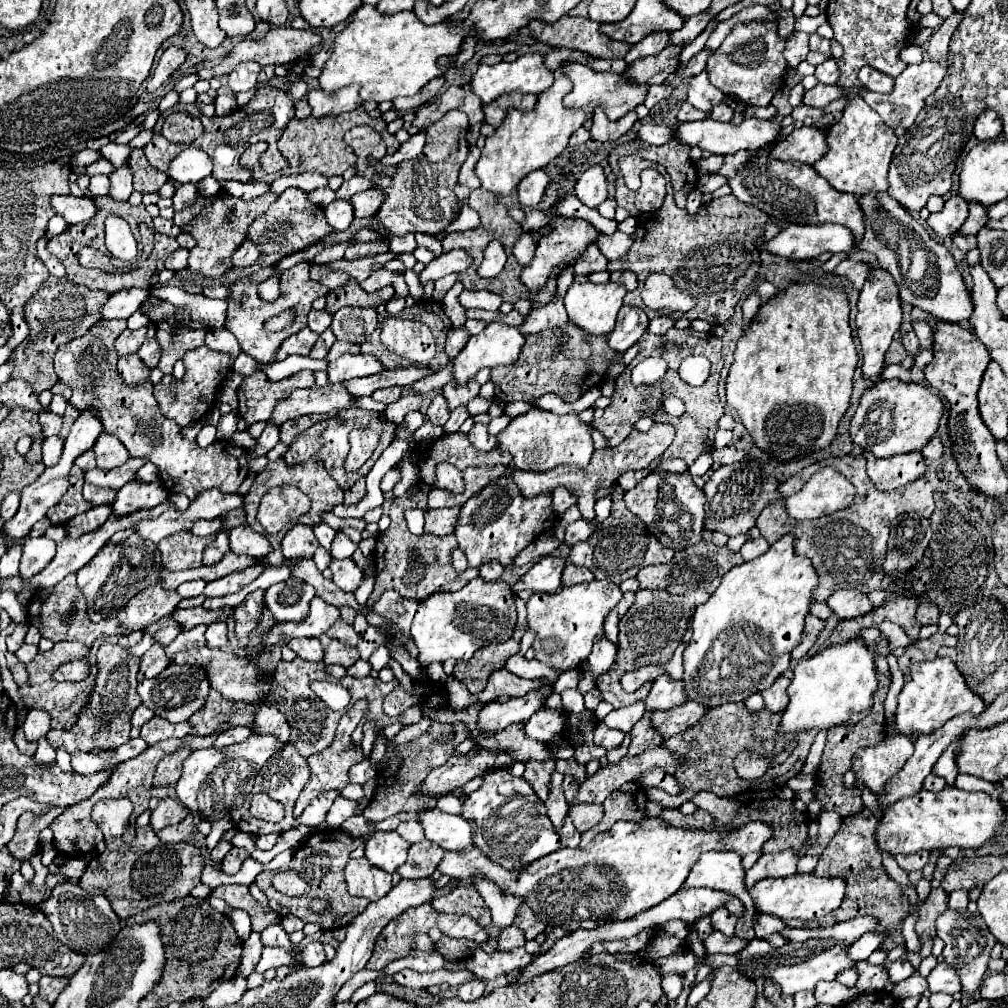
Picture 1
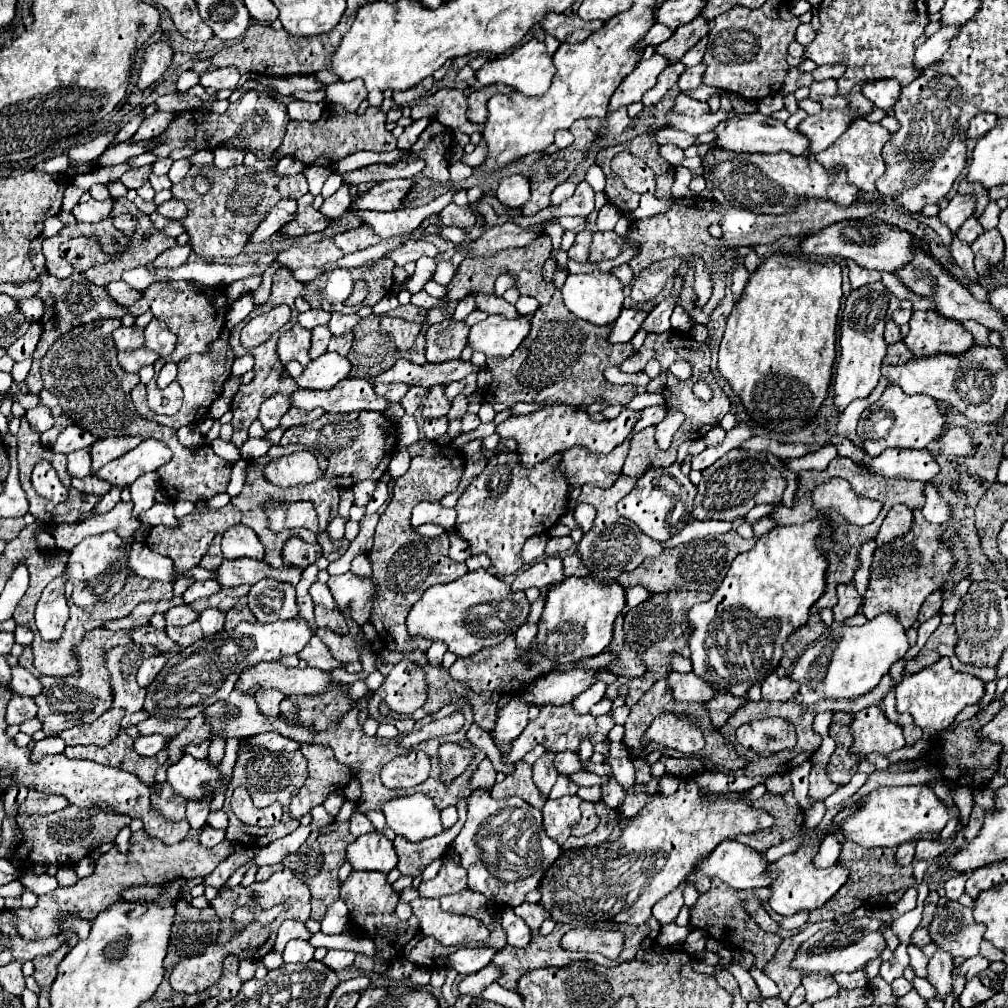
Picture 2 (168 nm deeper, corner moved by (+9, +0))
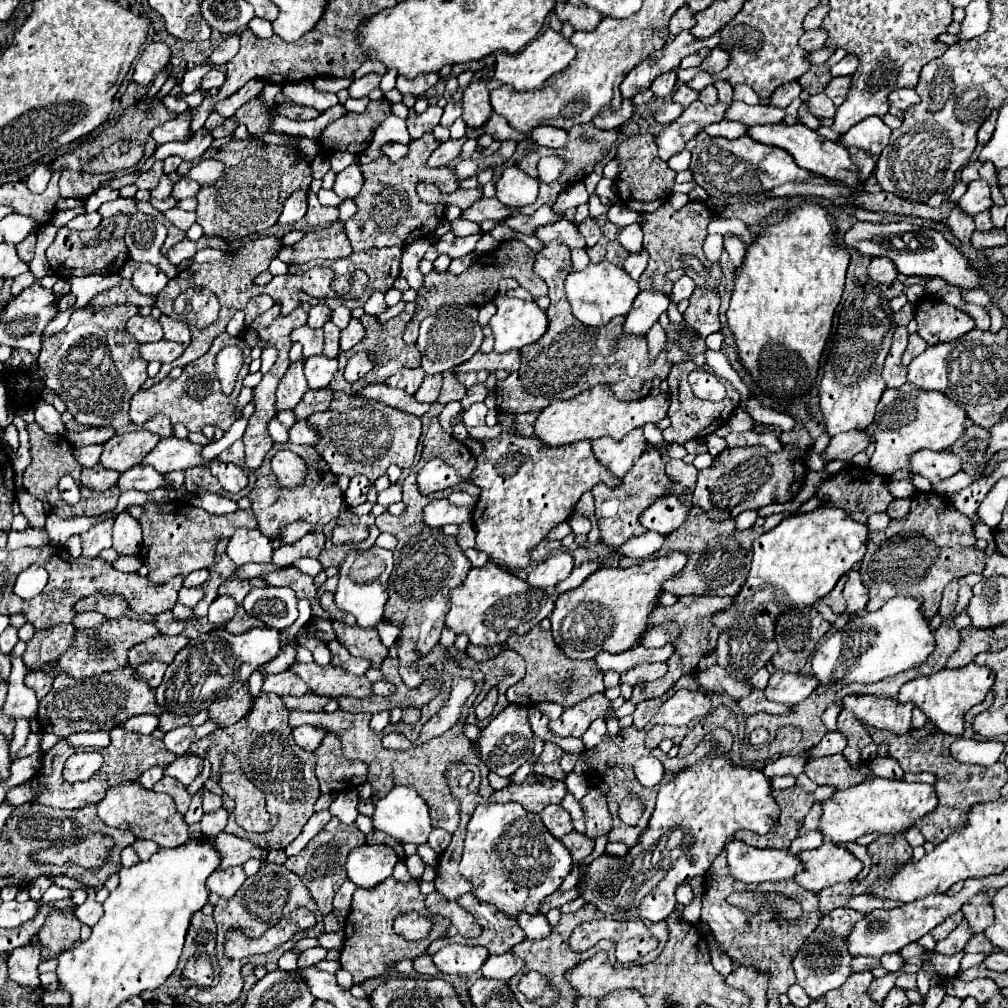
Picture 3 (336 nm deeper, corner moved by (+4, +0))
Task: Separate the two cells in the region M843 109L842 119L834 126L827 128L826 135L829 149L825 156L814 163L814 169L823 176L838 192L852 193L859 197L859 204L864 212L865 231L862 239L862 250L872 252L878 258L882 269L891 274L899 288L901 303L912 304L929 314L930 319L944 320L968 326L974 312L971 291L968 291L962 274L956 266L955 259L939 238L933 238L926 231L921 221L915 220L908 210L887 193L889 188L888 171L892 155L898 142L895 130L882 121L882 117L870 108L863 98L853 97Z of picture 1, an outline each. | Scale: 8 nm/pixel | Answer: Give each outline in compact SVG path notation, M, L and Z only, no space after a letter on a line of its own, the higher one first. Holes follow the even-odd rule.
M853 97L845 106L842 119L826 130L828 152L813 167L838 192L852 193L857 197L868 193L883 193L889 188L888 171L899 138L895 136L895 130L885 124L882 117L863 98Z
M887 191L883 193L868 193L859 197L859 204L864 212L865 231L862 239L862 250L872 252L878 258L882 269L891 274L899 288L901 303L912 304L929 314L930 319L944 320L963 326L968 326L970 317L974 312L971 291L968 291L962 274L956 266L955 259L948 248L939 238L933 238L926 231L921 221L915 220L908 210L904 209L899 202L890 197Z

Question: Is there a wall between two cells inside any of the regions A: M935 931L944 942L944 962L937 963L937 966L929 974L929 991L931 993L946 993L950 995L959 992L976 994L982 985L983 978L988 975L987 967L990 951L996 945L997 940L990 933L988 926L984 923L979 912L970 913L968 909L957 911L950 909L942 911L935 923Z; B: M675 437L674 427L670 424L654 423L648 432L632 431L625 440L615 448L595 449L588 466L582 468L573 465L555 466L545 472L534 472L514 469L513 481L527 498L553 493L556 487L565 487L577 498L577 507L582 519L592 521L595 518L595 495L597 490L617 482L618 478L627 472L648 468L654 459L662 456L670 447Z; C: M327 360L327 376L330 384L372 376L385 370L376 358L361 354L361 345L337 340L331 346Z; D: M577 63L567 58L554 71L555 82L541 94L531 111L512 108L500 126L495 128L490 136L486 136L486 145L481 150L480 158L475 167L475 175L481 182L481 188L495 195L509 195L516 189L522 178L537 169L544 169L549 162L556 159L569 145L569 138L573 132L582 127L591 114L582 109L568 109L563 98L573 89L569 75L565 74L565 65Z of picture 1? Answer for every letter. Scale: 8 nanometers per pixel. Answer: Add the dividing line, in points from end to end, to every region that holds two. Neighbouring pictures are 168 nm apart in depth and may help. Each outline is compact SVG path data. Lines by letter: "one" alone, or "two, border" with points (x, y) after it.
A: two, border (944, 961), (956, 971), (963, 991)
B: one
C: two, border (360, 354), (345, 352), (331, 361), (327, 361)
D: one

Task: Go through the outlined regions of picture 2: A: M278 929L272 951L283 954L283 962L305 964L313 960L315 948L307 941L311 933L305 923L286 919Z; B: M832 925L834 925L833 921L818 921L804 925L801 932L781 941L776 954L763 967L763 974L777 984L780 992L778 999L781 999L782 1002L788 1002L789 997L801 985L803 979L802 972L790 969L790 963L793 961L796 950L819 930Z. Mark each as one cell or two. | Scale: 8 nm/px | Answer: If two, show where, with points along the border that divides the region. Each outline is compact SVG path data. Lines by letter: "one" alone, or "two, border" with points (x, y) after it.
A: two, border (306, 941), (300, 938), (290, 940), (284, 946), (282, 953)
B: one

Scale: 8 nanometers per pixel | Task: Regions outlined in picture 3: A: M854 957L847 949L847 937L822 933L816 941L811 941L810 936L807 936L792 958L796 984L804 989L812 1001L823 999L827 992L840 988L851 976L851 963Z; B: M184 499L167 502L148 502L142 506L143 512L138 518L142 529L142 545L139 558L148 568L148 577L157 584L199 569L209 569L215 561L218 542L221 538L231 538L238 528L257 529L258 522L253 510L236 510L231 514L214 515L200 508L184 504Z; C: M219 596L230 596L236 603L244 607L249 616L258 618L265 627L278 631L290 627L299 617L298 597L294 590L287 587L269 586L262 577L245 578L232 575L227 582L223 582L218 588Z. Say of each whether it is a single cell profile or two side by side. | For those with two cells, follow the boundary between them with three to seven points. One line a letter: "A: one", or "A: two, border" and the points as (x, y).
A: one
B: one
C: two, border (268, 585), (254, 587), (243, 598), (241, 604)

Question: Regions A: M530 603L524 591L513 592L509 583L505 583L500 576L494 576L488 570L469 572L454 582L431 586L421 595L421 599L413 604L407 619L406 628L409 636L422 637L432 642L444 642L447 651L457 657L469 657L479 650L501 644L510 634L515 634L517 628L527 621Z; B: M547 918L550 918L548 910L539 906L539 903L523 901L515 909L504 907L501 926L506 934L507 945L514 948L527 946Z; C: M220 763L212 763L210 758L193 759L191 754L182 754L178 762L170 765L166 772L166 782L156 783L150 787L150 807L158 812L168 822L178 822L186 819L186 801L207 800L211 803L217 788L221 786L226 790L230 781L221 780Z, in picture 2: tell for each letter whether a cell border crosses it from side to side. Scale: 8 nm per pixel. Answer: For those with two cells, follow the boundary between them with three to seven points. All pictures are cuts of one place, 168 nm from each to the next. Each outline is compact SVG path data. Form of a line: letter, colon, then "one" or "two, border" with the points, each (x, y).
A: one
B: two, border (514, 909), (513, 911), (534, 932)
C: two, border (166, 780), (172, 789), (185, 801)

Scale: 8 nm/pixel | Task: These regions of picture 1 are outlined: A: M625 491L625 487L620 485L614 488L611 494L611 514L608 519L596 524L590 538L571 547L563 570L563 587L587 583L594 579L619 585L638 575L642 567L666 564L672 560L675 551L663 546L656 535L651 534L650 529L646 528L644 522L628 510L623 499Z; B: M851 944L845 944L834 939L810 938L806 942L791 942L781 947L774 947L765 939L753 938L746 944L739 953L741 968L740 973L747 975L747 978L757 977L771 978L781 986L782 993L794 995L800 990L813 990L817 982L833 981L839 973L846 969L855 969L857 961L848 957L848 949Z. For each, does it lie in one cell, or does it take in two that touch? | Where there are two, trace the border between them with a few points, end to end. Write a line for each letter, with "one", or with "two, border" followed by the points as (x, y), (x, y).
A: two, border (567, 561), (583, 565), (591, 572), (594, 578)
B: one

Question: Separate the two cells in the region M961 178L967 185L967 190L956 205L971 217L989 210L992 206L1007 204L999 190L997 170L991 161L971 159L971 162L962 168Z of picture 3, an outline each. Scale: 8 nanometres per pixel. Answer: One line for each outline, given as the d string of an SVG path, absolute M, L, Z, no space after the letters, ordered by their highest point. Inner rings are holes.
M971 159L971 162L962 168L961 178L966 185L969 182L973 182L973 180L983 179L990 187L992 201L995 202L995 205L1002 206L1007 204L999 190L997 170L995 170L991 161L981 162L979 159Z
M979 179L968 183L965 194L956 205L959 210L975 217L979 212L985 212L995 206L995 202L992 201L991 190L986 181Z

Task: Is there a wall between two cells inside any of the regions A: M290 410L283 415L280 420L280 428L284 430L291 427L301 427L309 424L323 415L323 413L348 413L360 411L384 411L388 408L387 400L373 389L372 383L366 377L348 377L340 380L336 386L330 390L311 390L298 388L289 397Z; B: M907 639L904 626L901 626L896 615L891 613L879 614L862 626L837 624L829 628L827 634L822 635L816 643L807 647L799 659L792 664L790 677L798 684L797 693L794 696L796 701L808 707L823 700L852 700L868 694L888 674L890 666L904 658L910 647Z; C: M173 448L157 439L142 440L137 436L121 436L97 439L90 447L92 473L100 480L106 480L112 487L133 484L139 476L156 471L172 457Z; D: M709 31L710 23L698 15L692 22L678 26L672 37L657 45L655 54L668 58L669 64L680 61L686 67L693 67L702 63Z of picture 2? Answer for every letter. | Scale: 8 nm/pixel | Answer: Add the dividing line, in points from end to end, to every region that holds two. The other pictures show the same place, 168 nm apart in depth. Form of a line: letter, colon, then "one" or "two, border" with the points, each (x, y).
A: two, border (290, 409), (295, 407), (297, 409), (310, 410), (314, 407), (320, 407), (324, 412)
B: one
C: two, border (142, 441), (107, 462), (93, 473)
D: two, border (707, 35), (695, 43), (680, 60)

